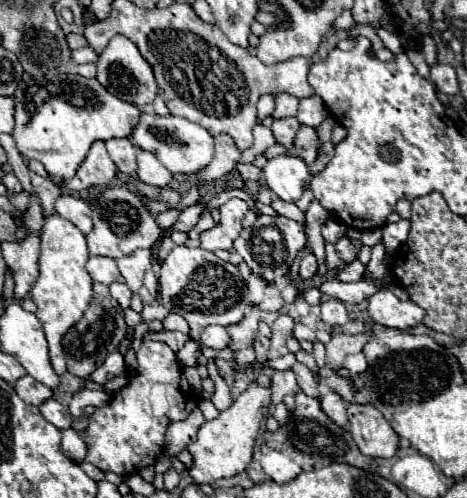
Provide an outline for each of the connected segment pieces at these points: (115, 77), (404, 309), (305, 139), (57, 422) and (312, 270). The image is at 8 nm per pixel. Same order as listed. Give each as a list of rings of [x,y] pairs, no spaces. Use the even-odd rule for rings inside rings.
[[[123,35],[113,37],[109,41],[109,45],[105,47],[105,51],[99,55],[97,81],[109,93],[115,93],[119,99],[123,99],[127,103],[133,103],[137,107],[149,107],[153,103],[153,99],[157,97],[157,83],[155,83],[151,65],[143,59],[137,45],[133,41],[129,41],[127,37],[123,37]]]
[[[389,289],[377,291],[373,297],[367,299],[367,303],[369,303],[369,317],[387,327],[411,329],[421,325],[423,317],[427,315],[425,309],[421,309],[413,301],[397,299]]]
[[[301,125],[293,143],[293,153],[301,157],[307,165],[311,165],[317,157],[317,149],[319,149],[319,139],[317,139],[315,129]]]
[[[55,399],[45,401],[45,403],[39,407],[39,411],[41,411],[41,415],[43,415],[49,423],[53,423],[57,429],[69,429],[71,423],[73,423],[69,409],[63,407],[61,403],[57,403]]]
[[[309,249],[305,253],[307,255],[303,255],[301,265],[299,265],[299,277],[307,281],[307,279],[311,279],[317,273],[317,259],[315,259],[315,255]]]

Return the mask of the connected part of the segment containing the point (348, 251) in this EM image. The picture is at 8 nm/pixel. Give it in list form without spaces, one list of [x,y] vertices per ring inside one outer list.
[[[343,237],[343,239],[339,239],[337,241],[337,253],[339,253],[339,257],[343,259],[343,261],[347,261],[347,263],[353,263],[355,259],[357,259],[357,247],[347,239],[347,237]]]

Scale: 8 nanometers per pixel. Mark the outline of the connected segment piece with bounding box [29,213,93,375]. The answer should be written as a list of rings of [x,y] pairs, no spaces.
[[[49,215],[45,219],[45,225],[41,229],[41,253],[39,253],[39,277],[35,285],[31,287],[31,299],[37,303],[37,317],[43,323],[45,337],[49,343],[49,359],[51,367],[57,375],[63,375],[65,369],[65,357],[61,347],[61,337],[65,331],[75,325],[83,313],[87,311],[87,305],[91,305],[93,297],[93,281],[89,273],[85,271],[87,263],[87,243],[85,235],[67,219],[55,215]]]

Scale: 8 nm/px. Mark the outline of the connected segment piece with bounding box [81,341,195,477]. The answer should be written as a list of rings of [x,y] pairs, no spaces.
[[[143,341],[141,349],[137,351],[137,363],[139,363],[139,367],[137,367],[137,371],[133,371],[133,383],[123,387],[121,391],[113,393],[113,399],[105,407],[95,409],[93,415],[89,417],[87,431],[81,435],[89,447],[87,461],[93,463],[95,467],[99,467],[101,471],[113,471],[113,473],[123,475],[123,477],[139,473],[147,465],[153,465],[155,459],[165,449],[163,439],[165,439],[167,425],[173,421],[187,419],[189,413],[195,409],[195,401],[189,399],[191,389],[189,389],[189,383],[183,375],[179,361],[177,361],[177,355],[165,343]]]

